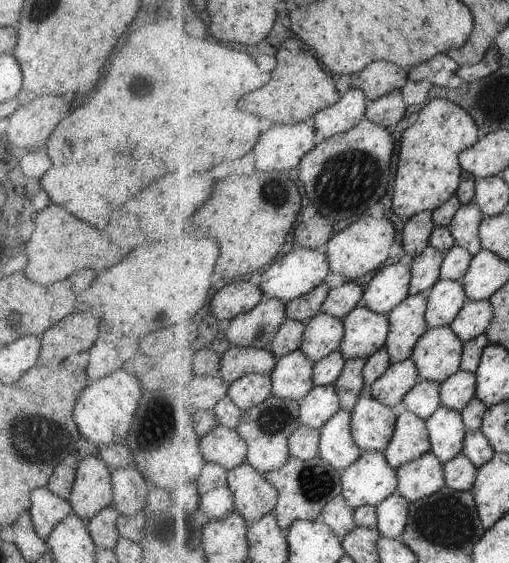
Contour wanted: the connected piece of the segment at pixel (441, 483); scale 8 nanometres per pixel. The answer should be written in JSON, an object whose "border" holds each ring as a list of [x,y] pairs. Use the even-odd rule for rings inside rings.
{"border":[[[432,452],[403,464],[397,475],[398,493],[410,503],[435,495],[447,486],[445,463]]]}

